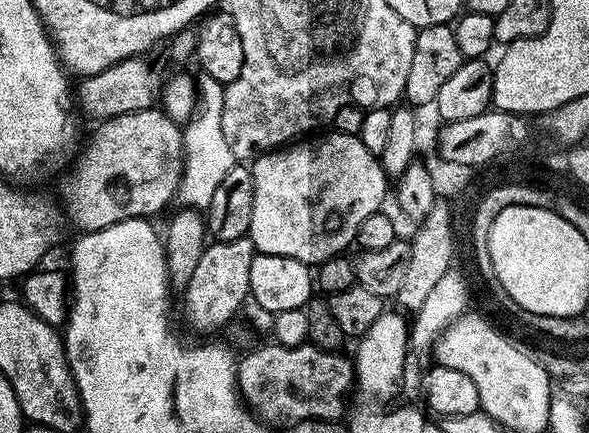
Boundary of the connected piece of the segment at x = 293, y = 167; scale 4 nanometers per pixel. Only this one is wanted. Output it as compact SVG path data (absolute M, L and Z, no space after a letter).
M332 136L318 146L293 144L268 154L259 154L251 162L253 199L248 238L258 254L294 258L306 264L320 264L338 257L354 245L359 224L382 209L386 177L380 161L370 154L357 136Z

